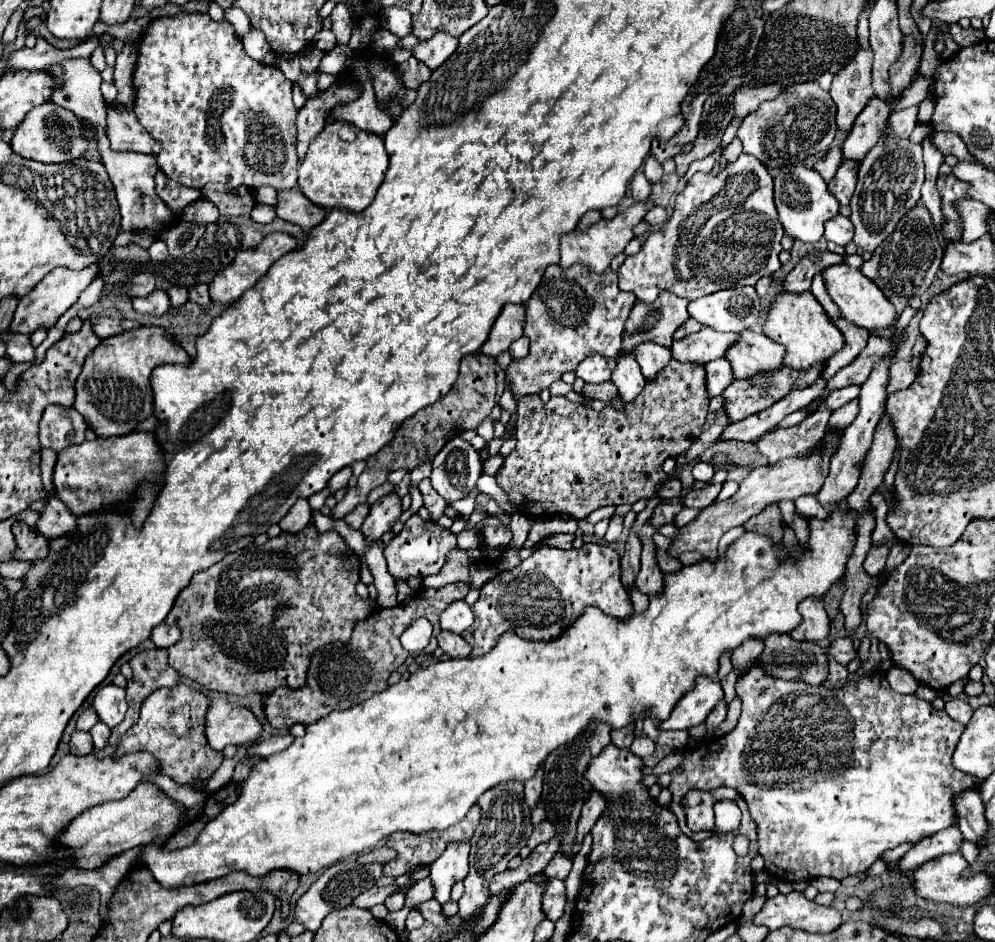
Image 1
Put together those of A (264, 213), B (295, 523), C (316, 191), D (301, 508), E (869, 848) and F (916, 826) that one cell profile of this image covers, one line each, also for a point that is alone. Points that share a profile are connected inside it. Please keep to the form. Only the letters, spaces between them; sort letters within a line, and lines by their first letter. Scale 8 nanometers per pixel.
A
B D
C
E F

